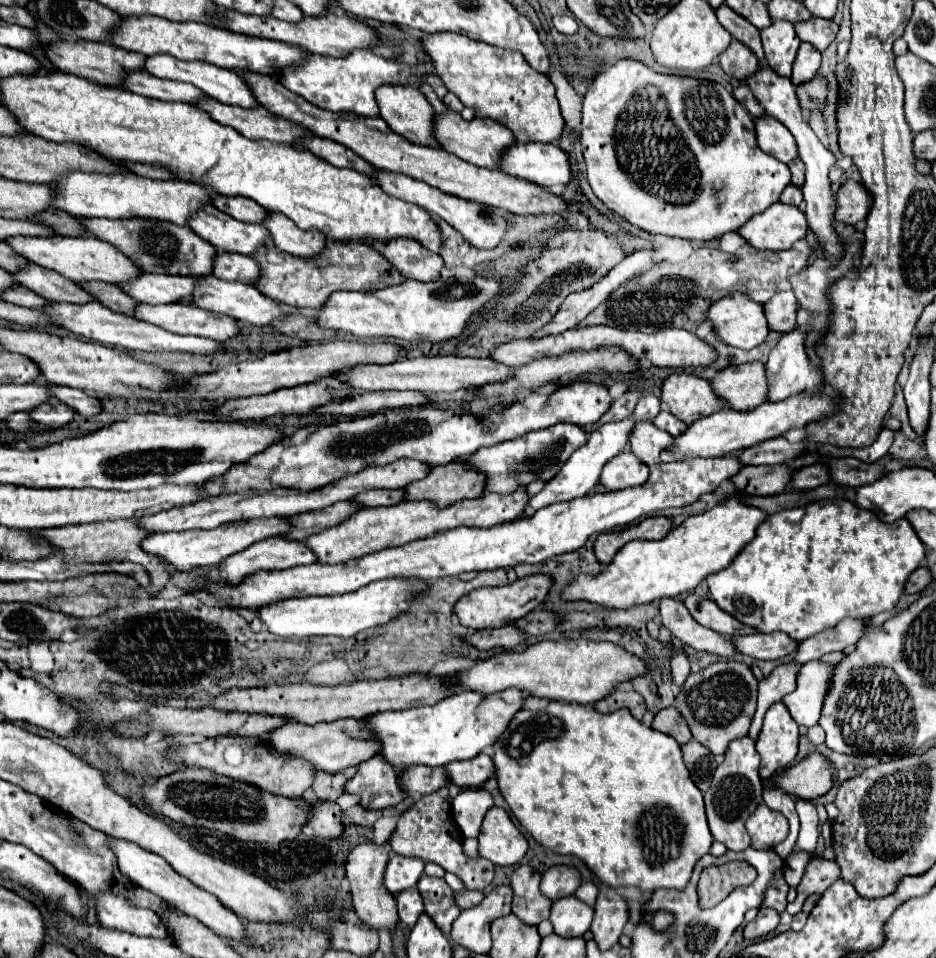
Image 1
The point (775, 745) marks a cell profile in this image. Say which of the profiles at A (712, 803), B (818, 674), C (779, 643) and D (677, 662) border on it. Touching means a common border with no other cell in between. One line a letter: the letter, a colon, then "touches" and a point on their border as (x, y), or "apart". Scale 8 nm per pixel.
A: touches (759, 760)
B: touches (791, 715)
C: apart
D: apart

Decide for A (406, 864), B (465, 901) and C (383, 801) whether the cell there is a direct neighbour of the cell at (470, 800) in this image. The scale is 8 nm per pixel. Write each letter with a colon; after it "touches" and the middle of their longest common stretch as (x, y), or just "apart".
A: apart
B: apart
C: apart

